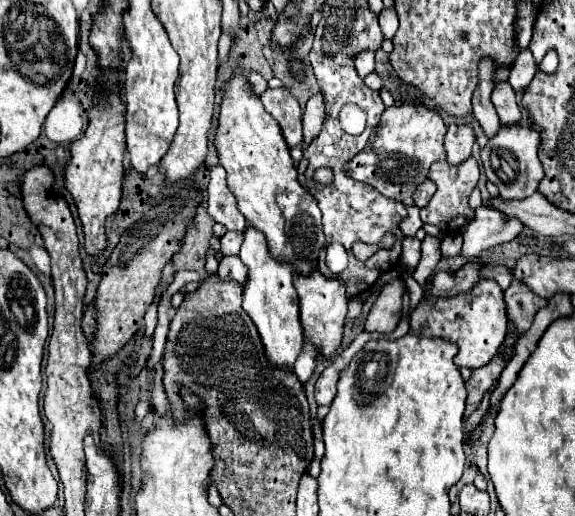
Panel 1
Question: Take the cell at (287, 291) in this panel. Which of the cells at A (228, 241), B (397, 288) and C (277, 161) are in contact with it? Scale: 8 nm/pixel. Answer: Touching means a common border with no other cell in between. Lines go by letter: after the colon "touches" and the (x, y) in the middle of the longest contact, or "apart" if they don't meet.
A: touches (241, 243)
B: apart
C: touches (269, 249)

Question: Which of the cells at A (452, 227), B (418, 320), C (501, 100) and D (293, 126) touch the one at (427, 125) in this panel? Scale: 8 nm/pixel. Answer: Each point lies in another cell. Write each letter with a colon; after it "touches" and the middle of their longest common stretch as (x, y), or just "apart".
A: touches (432, 164)
B: apart
C: apart
D: apart

